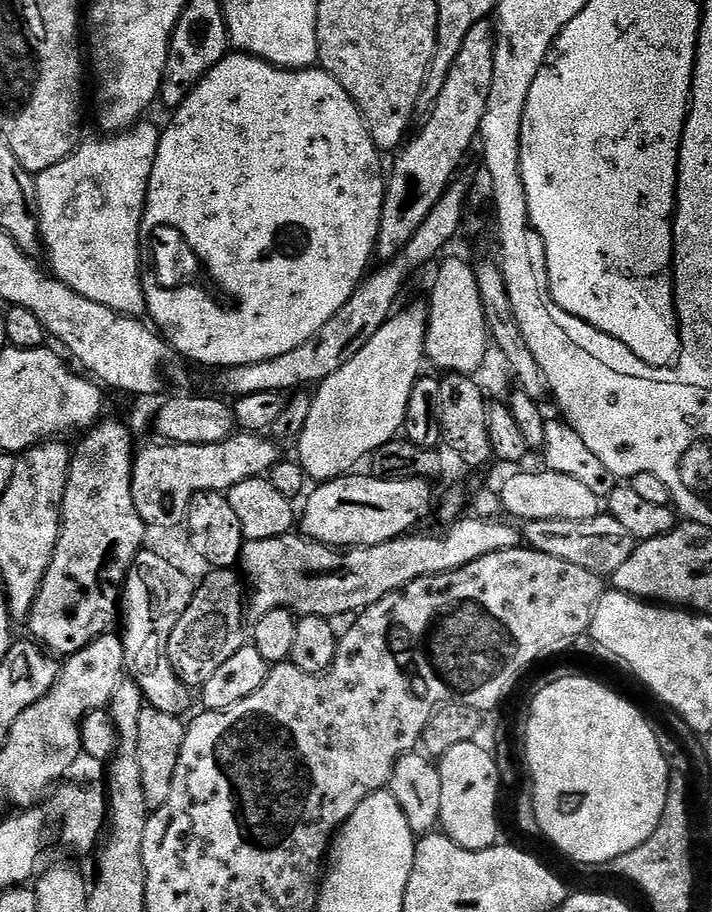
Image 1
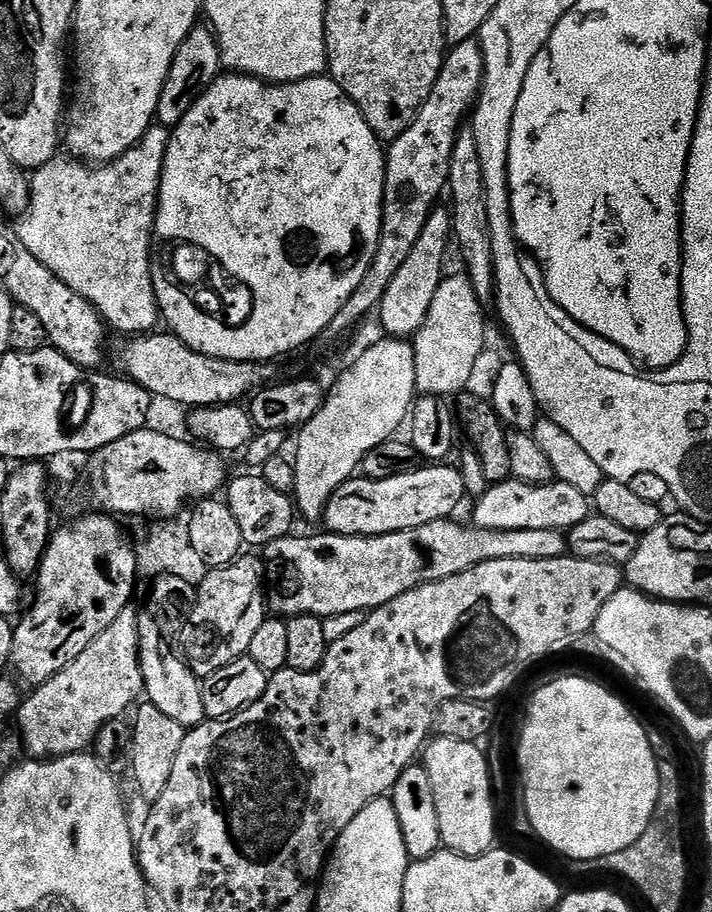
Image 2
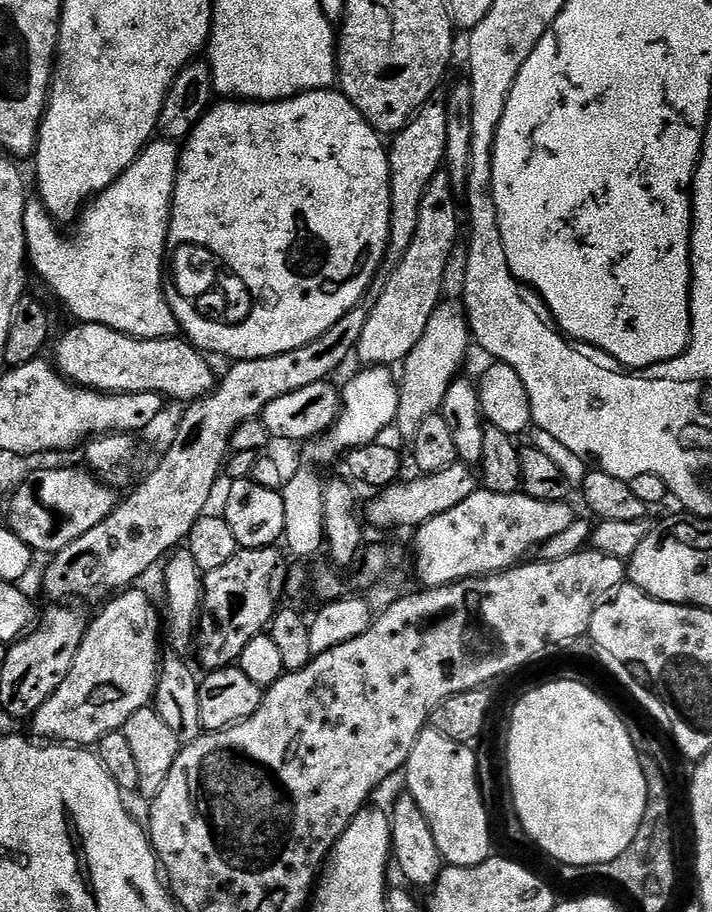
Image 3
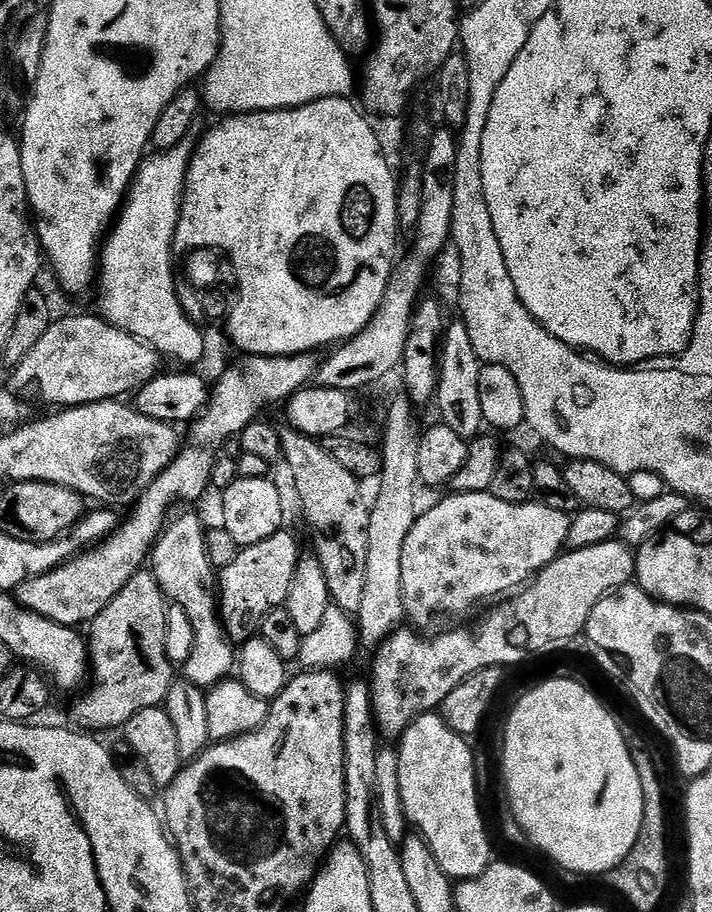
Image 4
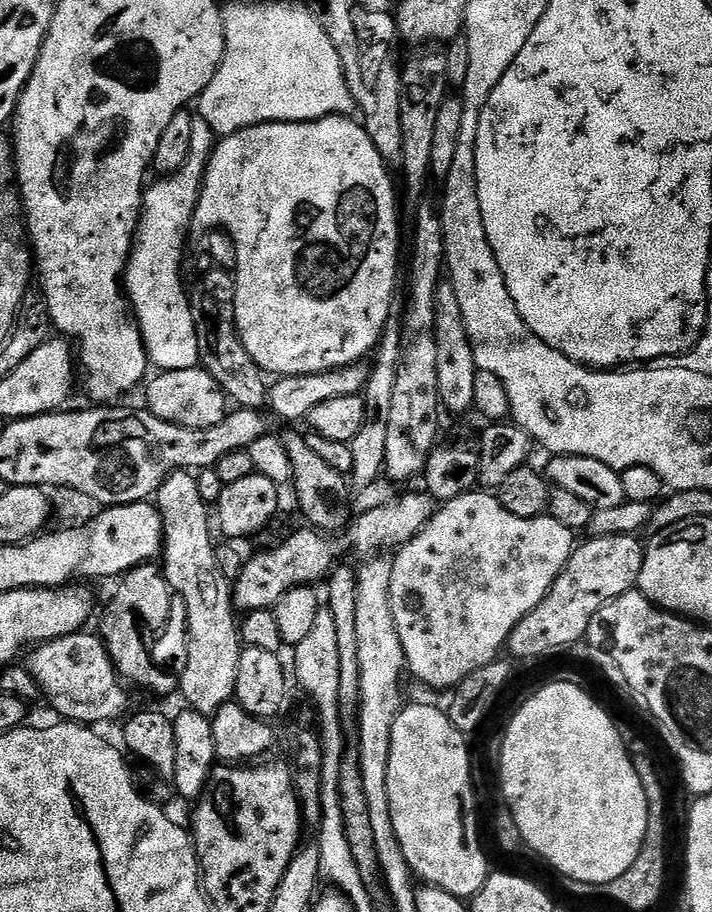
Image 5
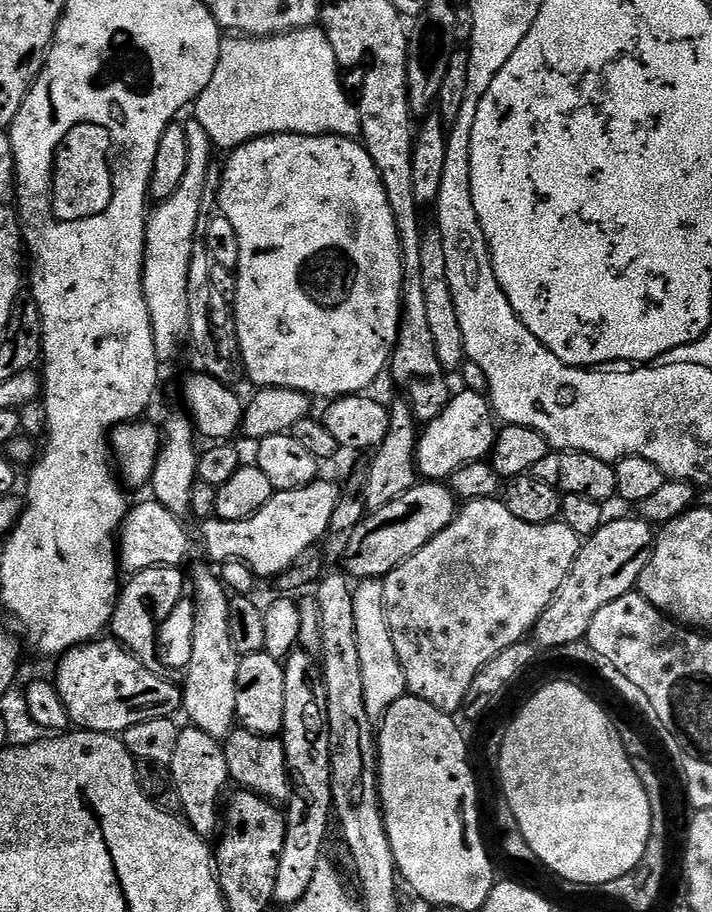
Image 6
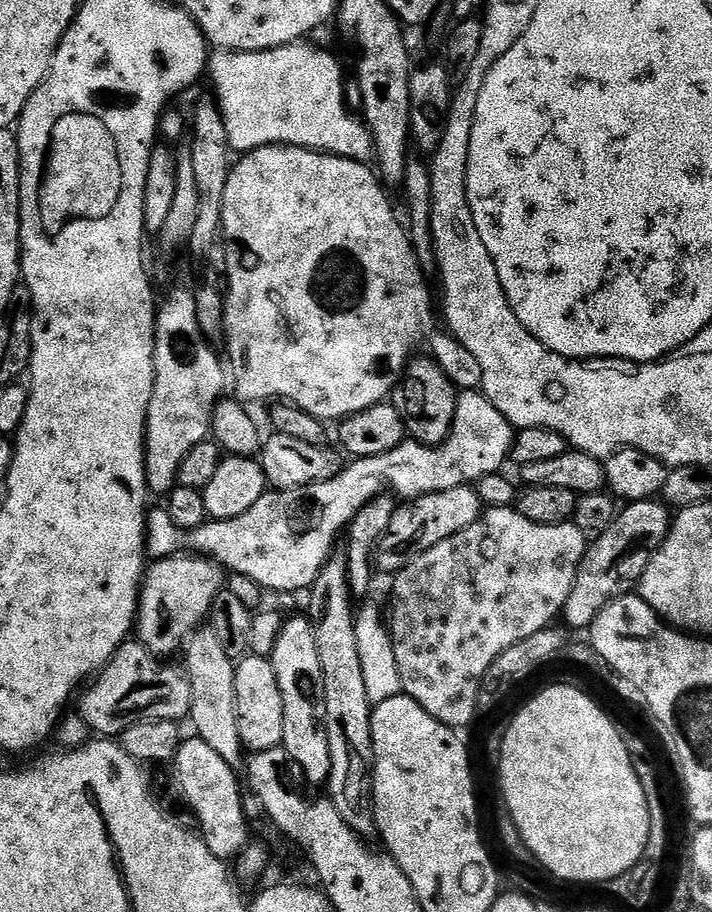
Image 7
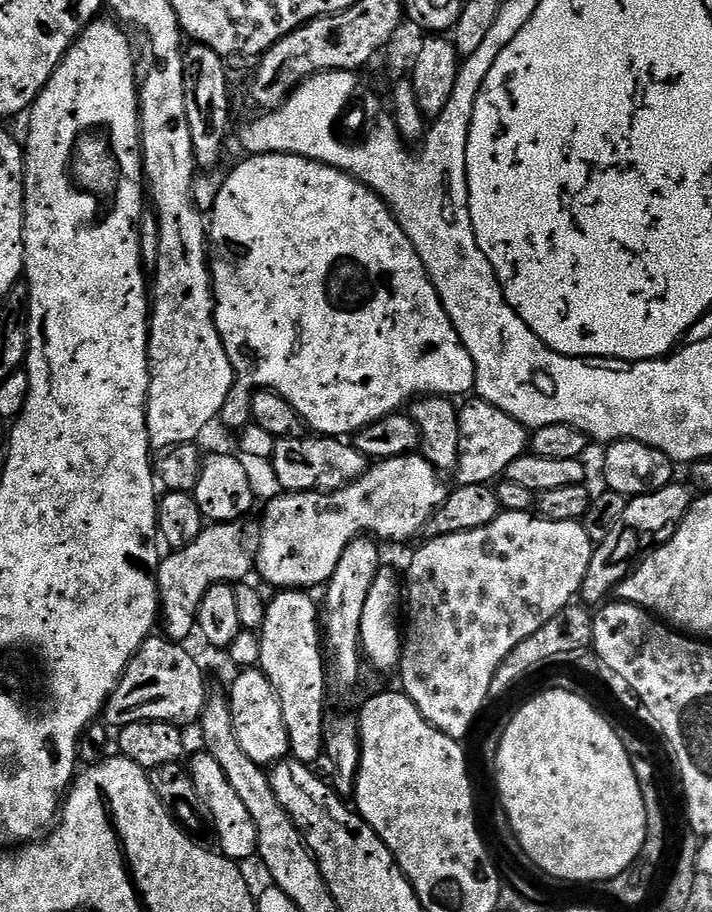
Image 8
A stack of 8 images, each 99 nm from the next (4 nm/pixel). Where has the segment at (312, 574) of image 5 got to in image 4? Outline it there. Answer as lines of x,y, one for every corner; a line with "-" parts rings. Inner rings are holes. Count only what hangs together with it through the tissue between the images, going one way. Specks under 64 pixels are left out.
281,530
270,534
266,542
258,542
249,548
241,548
239,554
230,562
230,566
219,569
218,572
218,607
220,623
224,625
224,633
233,642
243,642
253,639
259,633
266,614
272,608
283,608
290,592
290,584
294,580
295,568
298,566
302,550
300,544
291,536
292,532

